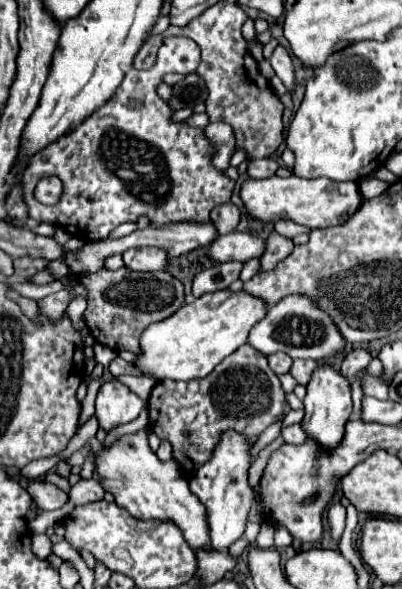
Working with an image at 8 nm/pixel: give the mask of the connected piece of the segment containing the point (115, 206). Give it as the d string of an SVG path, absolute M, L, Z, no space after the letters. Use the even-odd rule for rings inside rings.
M167 37L159 47L157 61L151 69L139 71L129 69L121 87L115 95L93 115L89 115L79 127L63 135L61 139L49 143L45 149L35 153L27 163L25 171L21 173L21 181L25 183L25 203L29 205L29 217L37 223L49 221L77 239L87 243L105 239L115 227L121 223L133 221L137 223L139 217L147 217L151 227L157 225L171 225L171 223L207 223L209 213L231 201L235 183L227 179L221 171L213 169L209 143L205 141L201 129L187 127L183 123L169 123L171 109L165 105L163 99L155 93L155 87L161 83L161 77L167 73L193 73L199 65L199 49L195 41L187 37ZM57 175L63 181L63 193L55 205L43 205L35 199L35 185L43 177Z

